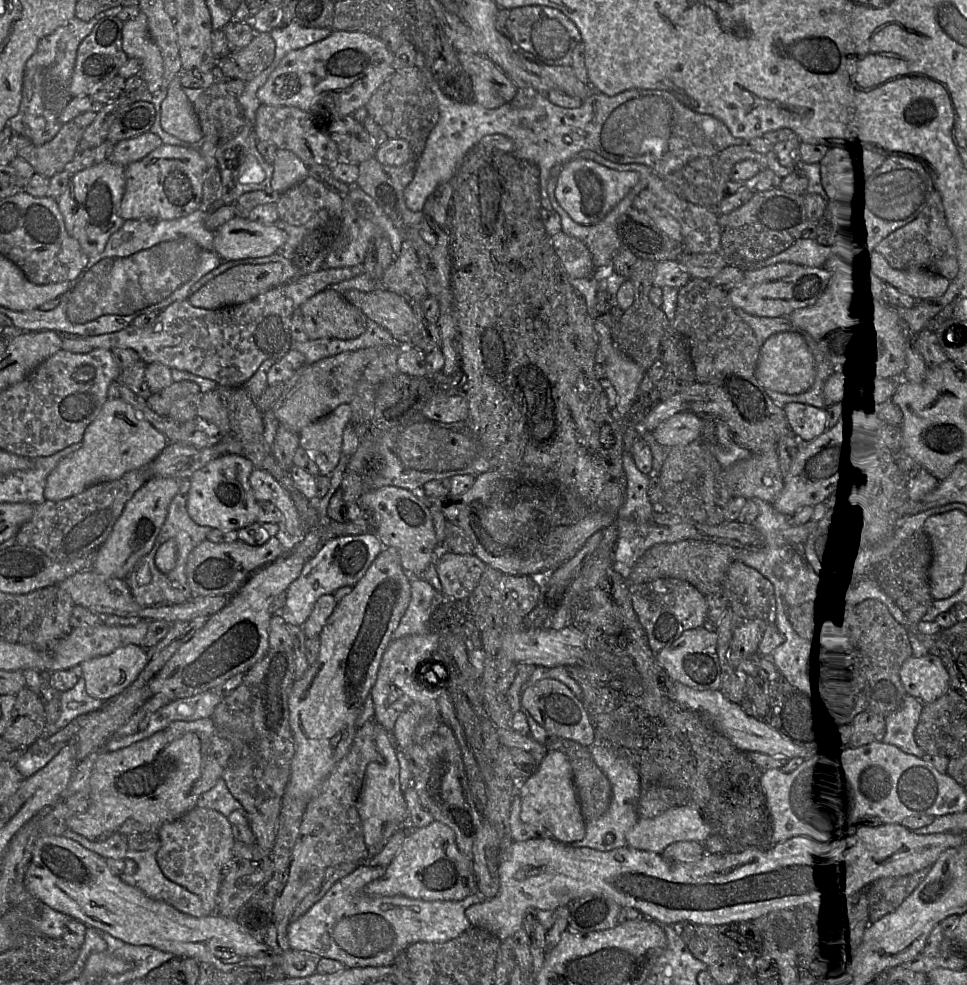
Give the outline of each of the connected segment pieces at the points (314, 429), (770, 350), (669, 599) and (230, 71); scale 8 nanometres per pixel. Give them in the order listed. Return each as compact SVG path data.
M341 404L300 431L299 446L312 456L321 476L331 475L339 463L344 429L351 423L351 417L350 404Z
M784 332L771 335L760 347L755 378L765 390L782 394L799 394L808 390L816 375L813 357L803 337L798 333Z
M658 578L652 581L629 583L633 609L643 626L652 651L659 652L676 640L684 631L707 624L705 596L690 583L677 578Z
M255 33L244 48L231 52L219 64L218 73L248 82L262 73L273 62L275 43L269 33Z

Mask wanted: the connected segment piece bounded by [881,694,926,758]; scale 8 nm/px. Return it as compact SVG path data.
M907 694L901 708L885 717L886 731L881 741L894 745L907 754L923 758L926 753L917 745L914 732L924 704Z

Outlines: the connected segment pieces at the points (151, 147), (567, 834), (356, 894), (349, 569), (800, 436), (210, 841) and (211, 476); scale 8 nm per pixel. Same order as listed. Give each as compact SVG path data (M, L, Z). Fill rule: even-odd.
M150 131L135 138L122 140L114 145L113 161L126 167L143 159L162 144L161 138Z
M548 751L535 773L519 784L520 818L531 825L547 829L555 840L570 844L580 841L586 833L584 819L573 783L573 772L568 757L560 751Z
M360 863L353 872L338 880L305 914L290 922L287 931L290 948L337 960L346 968L390 966L394 964L398 954L406 951L412 943L419 941L442 943L459 936L471 926L465 915L466 909L487 900L478 889L462 900L428 901L403 895L381 897L368 895L364 891L365 886L383 876L386 868Z
M371 531L361 535L335 537L328 541L313 558L305 563L299 577L288 587L282 612L286 624L302 627L322 595L334 594L343 586L354 587L383 549L378 536Z
M791 403L782 409L791 433L800 442L810 442L826 431L826 409L800 403Z
M196 806L180 818L162 825L157 834L160 839L157 862L162 872L171 881L199 896L206 915L217 913L234 919L239 909L273 876L271 853L264 851L257 843L249 845L235 841L232 824L216 810Z
M222 455L195 471L189 481L187 511L200 525L221 531L238 531L257 522L259 502L250 485L253 463L244 455Z

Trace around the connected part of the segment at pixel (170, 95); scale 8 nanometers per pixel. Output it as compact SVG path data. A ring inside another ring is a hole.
M180 75L174 77L162 101L161 127L190 145L199 145L203 140L198 116L180 83Z

